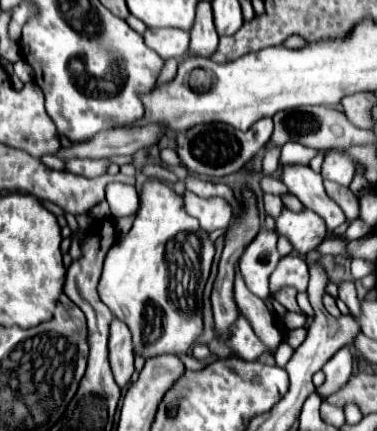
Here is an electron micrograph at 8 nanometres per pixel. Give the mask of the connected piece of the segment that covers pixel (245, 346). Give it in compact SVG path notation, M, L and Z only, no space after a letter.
M239 317L239 321L235 321L235 325L231 327L231 337L227 339L225 345L231 347L233 351L237 351L237 355L247 361L255 361L261 353L267 353L267 347L253 333L253 329L245 317Z

